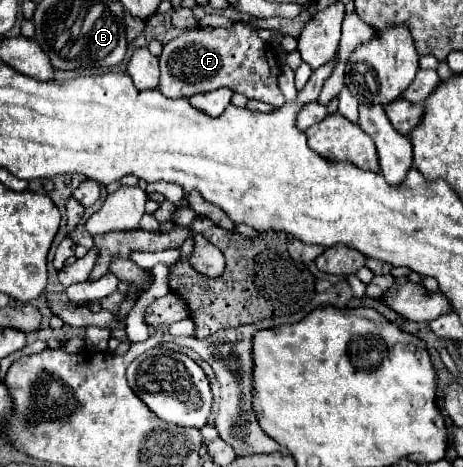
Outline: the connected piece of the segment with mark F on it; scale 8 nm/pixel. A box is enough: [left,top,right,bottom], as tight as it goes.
[160,23,284,107]

